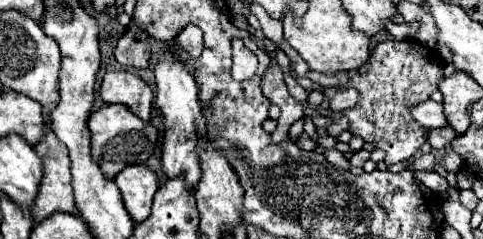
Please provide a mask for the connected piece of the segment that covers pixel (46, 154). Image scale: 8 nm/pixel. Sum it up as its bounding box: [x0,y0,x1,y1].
[31,131,79,223]

